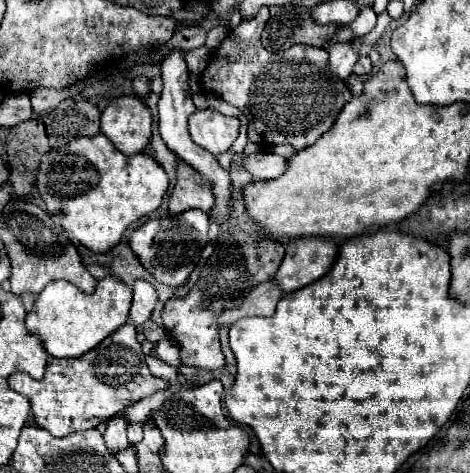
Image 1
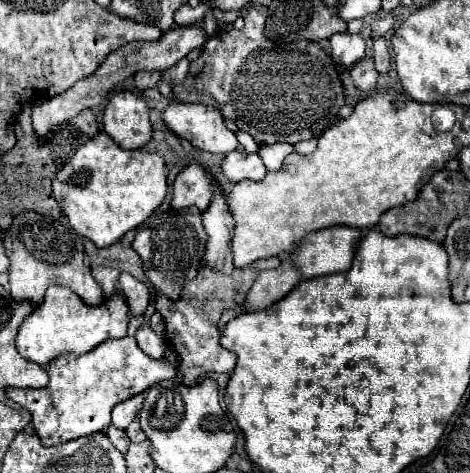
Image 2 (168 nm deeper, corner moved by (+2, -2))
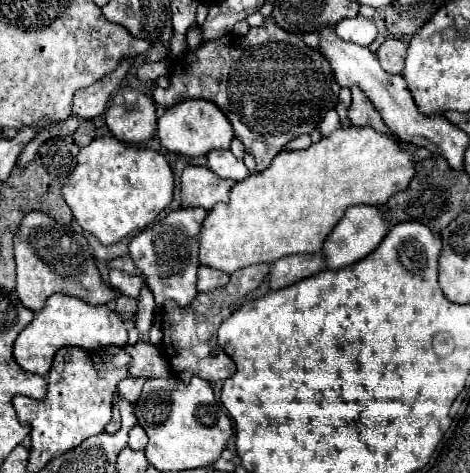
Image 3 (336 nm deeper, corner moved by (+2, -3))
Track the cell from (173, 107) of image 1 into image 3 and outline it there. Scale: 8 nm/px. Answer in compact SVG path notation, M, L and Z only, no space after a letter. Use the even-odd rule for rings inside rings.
M199 266L199 274L197 274L197 290L199 292L207 292L213 290L217 286L223 286L227 280L227 274L221 270L215 270L211 266Z

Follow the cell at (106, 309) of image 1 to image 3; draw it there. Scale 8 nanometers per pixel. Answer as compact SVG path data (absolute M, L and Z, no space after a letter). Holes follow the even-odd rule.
M53 294L47 298L45 306L35 314L33 322L17 336L13 346L13 356L17 364L35 374L47 374L53 362L53 356L63 346L77 346L85 350L99 350L105 346L125 346L127 328L121 316L109 306L89 306L79 298Z

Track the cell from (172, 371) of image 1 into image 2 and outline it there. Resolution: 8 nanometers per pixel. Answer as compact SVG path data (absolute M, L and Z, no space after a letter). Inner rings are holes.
M143 321L143 325L137 329L135 341L145 353L149 353L149 357L163 357L163 339L155 335L155 331L149 327L149 321Z

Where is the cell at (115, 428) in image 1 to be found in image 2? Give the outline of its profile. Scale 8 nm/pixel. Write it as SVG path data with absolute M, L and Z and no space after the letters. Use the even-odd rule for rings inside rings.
M139 393L137 397L125 399L123 403L119 403L113 409L113 421L111 423L117 425L117 427L121 427L121 429L127 429L127 425L139 417L141 405L143 405L143 393Z

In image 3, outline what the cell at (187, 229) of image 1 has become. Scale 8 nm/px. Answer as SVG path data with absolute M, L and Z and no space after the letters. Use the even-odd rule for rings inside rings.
M179 208L169 212L163 220L139 232L131 244L129 254L145 276L155 302L161 306L165 300L175 300L179 306L187 306L197 296L197 268L199 268L199 232L203 228L207 210Z

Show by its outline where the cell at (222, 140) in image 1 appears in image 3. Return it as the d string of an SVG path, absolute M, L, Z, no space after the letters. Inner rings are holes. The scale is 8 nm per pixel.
M183 100L165 110L157 124L157 136L169 152L185 156L203 156L215 148L229 148L233 138L233 126L225 114L209 100Z

